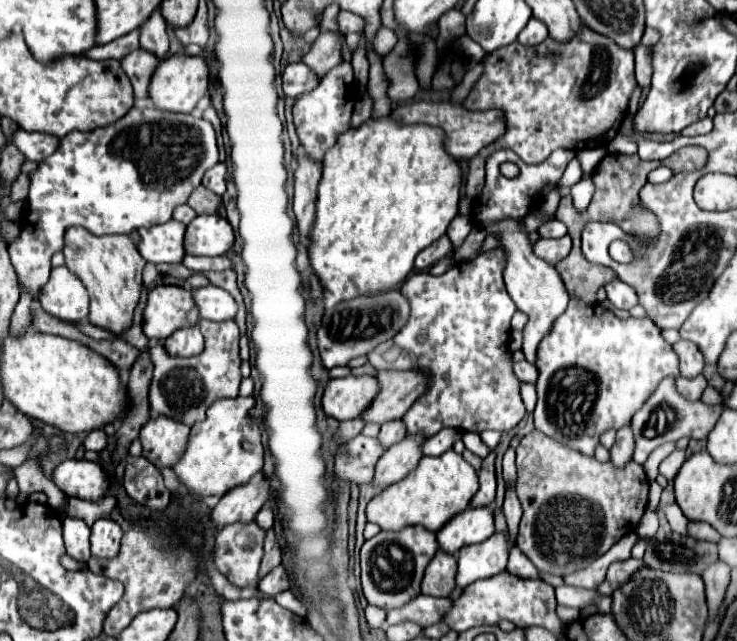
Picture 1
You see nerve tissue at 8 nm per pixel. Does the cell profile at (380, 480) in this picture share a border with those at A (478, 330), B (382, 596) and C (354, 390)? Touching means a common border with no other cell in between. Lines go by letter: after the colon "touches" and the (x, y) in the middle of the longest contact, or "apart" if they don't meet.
A: touches (415, 437)
B: apart
C: apart

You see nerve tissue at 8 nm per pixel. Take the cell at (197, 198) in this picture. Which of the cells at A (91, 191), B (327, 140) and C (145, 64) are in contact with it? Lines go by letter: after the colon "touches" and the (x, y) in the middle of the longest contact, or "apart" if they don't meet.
A: touches (191, 192)
B: apart
C: apart

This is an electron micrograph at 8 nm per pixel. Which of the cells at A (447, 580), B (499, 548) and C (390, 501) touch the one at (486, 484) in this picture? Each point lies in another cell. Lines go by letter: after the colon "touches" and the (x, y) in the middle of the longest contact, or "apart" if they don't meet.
A: apart
B: apart
C: touches (477, 489)

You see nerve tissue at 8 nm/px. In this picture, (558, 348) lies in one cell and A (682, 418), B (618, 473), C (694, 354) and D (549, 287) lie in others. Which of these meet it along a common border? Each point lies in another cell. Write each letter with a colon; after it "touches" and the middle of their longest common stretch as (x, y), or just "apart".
A: touches (650, 397)
B: touches (563, 442)
C: touches (678, 359)
D: touches (549, 332)

